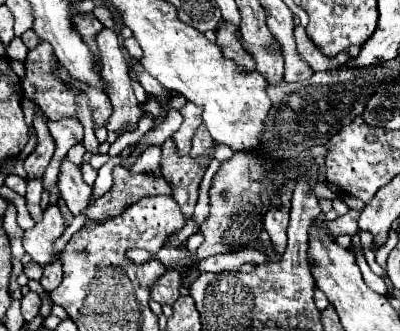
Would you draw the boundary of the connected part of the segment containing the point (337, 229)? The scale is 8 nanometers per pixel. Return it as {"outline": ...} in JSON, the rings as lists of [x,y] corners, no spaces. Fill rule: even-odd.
{"outline":[[[349,210],[345,216],[339,216],[339,218],[331,220],[331,222],[327,222],[327,230],[329,230],[329,234],[331,234],[333,238],[335,238],[335,236],[341,236],[341,234],[353,236],[353,234],[357,234],[359,231],[358,220],[359,212]]]}

